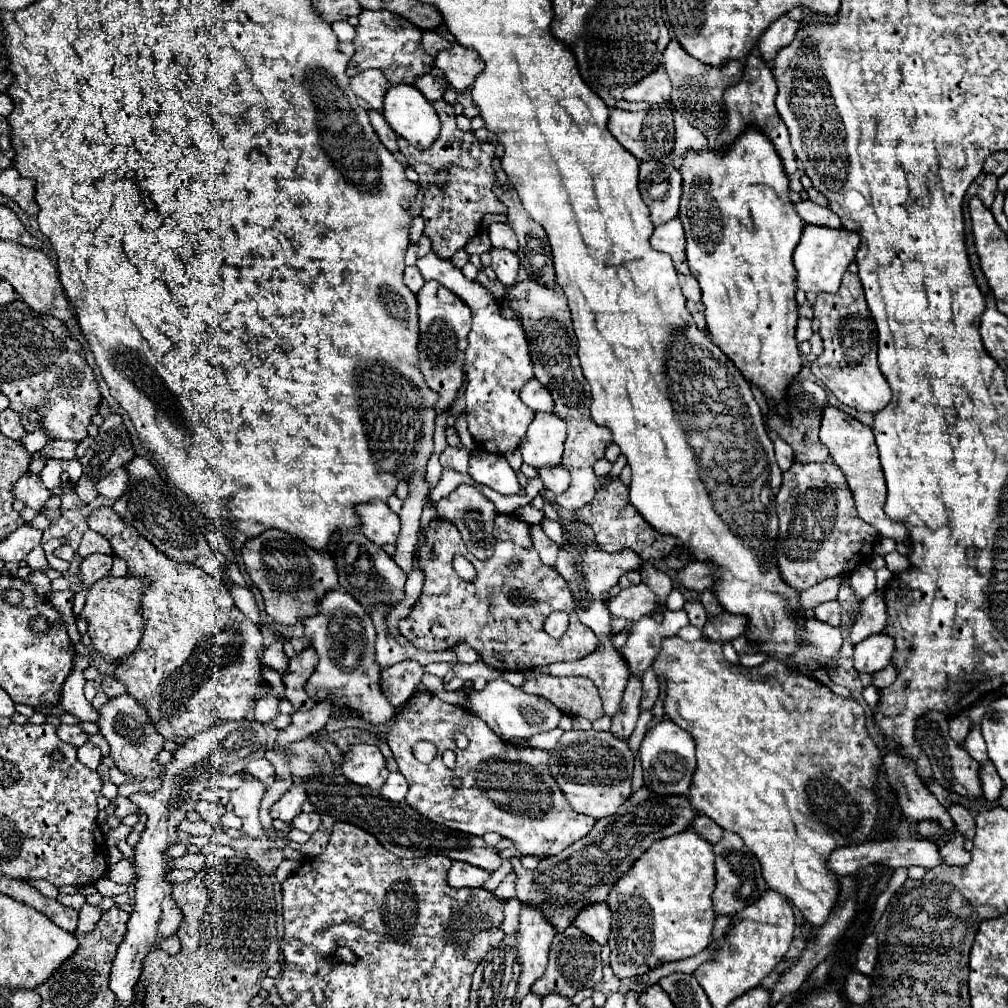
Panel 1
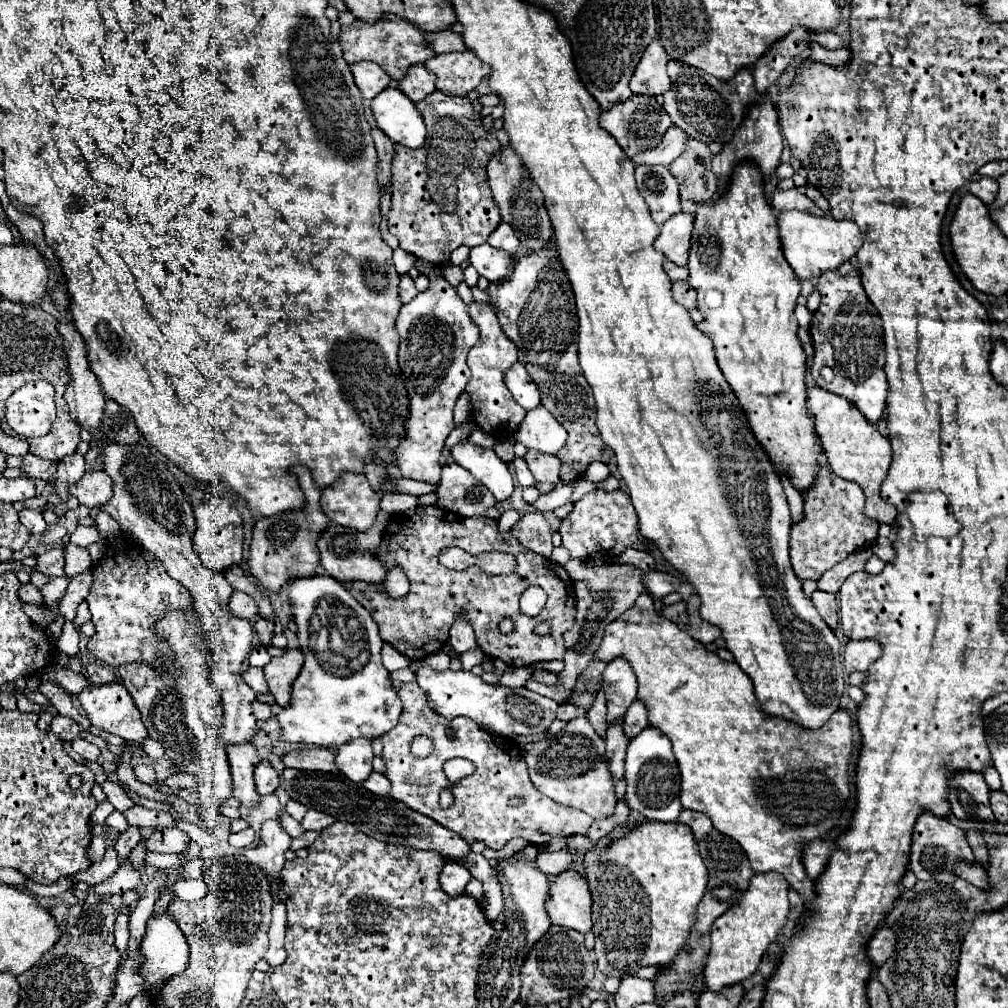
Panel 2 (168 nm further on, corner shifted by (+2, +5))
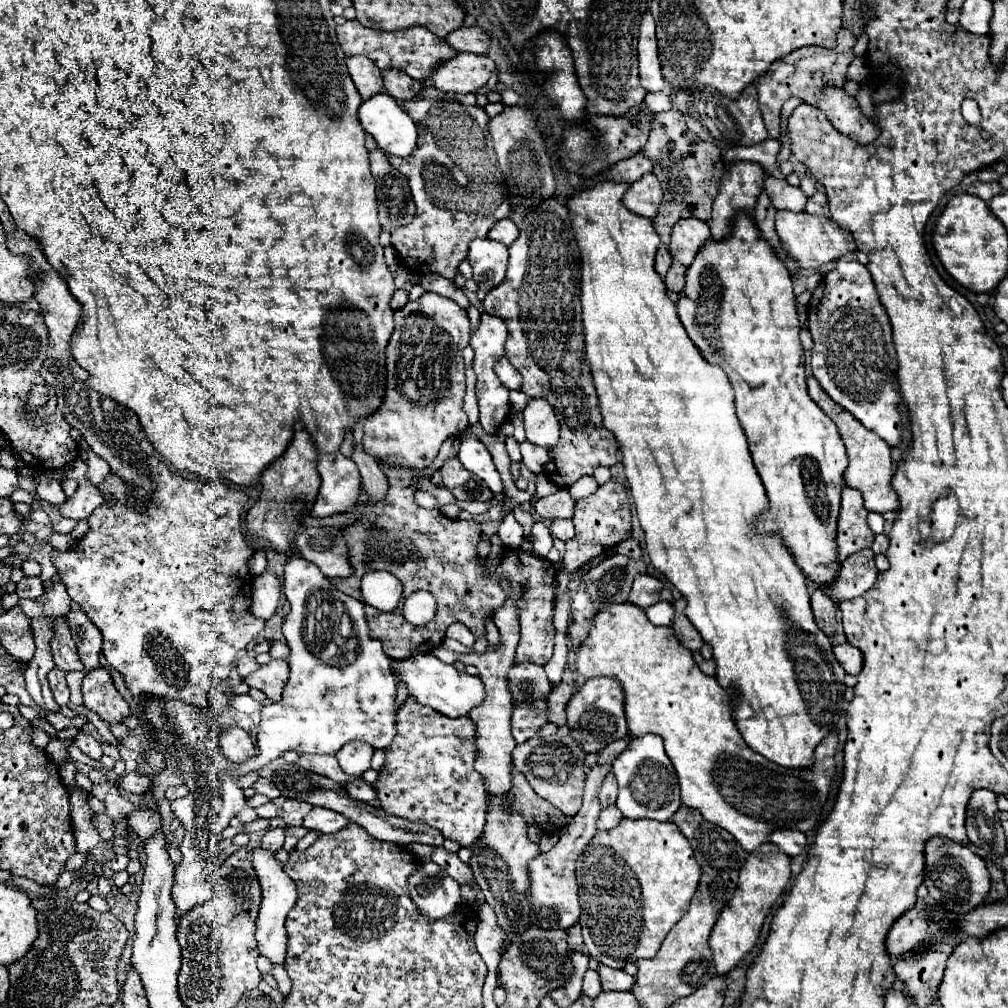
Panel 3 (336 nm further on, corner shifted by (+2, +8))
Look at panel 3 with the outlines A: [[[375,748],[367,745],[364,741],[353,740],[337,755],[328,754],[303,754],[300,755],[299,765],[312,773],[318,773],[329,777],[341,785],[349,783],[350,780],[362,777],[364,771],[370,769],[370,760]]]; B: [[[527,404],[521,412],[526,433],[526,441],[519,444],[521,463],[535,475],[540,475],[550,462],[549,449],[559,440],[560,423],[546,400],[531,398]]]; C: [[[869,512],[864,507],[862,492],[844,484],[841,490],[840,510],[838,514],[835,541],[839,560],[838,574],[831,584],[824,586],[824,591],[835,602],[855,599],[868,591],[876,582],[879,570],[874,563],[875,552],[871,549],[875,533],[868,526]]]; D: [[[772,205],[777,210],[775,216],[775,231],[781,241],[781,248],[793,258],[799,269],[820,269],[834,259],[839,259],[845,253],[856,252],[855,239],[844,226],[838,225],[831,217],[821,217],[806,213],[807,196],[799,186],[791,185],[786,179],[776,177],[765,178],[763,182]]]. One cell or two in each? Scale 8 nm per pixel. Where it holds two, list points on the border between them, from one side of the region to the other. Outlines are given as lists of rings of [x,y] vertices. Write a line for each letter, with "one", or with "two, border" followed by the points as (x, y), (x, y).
A: two, border (335, 756), (339, 766), (352, 778)
B: two, border (526, 440), (537, 444), (548, 450)
C: two, border (870, 548), (861, 548), (839, 562)
D: two, border (777, 210), (791, 210), (804, 211)

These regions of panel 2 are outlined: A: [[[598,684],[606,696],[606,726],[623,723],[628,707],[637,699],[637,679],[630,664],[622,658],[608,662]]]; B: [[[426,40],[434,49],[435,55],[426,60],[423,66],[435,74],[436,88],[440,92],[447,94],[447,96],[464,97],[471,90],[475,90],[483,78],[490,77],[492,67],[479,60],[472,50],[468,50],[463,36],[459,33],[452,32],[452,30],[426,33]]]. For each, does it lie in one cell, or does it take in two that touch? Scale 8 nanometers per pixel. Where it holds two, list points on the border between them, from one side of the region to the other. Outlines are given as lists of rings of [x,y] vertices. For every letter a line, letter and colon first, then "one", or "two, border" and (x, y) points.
A: one
B: two, border (467, 50), (442, 52), (435, 55)

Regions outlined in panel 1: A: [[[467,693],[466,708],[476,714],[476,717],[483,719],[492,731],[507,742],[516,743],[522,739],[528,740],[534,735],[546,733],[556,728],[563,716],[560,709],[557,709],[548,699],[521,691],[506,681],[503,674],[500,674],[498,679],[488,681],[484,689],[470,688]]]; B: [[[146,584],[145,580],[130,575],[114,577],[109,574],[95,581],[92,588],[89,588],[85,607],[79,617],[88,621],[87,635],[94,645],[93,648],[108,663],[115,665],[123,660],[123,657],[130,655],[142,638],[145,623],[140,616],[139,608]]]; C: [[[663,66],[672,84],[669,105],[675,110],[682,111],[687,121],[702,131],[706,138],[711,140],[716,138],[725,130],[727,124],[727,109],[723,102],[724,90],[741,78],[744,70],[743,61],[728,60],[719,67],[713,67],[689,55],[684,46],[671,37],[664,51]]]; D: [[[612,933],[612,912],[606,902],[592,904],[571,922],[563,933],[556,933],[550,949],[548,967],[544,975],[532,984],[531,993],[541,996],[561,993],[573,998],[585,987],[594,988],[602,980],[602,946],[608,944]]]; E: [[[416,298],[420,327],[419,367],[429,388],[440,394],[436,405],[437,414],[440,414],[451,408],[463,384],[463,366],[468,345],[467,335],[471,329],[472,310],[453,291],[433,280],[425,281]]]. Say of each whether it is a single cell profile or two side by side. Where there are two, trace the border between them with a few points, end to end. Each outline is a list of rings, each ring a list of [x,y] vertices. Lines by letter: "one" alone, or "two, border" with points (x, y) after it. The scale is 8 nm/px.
A: one
B: one
C: one
D: two, border (571, 925), (577, 926), (601, 946)
E: one

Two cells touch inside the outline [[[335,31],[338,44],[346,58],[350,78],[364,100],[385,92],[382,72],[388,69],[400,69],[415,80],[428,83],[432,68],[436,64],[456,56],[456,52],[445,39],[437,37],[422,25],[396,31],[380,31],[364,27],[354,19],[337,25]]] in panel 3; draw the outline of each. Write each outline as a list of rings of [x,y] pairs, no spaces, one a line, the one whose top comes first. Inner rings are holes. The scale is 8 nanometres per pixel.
[[[354,19],[353,21],[345,21],[343,25],[337,25],[335,31],[338,44],[345,58],[353,55],[364,55],[371,59],[382,72],[388,69],[400,69],[415,80],[425,83],[428,83],[432,68],[436,64],[456,56],[456,52],[446,43],[445,39],[437,37],[422,25],[396,31],[380,31],[364,27],[357,19]]]
[[[353,55],[346,58],[346,66],[356,89],[365,99],[385,92],[382,70],[364,55]]]

